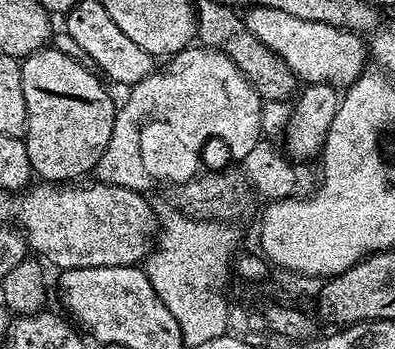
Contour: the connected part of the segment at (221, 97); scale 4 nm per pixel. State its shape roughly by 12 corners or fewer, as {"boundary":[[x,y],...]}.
{"boundary":[[190,45],[134,83],[95,168],[149,193],[198,178],[222,139],[243,161],[263,100]]}

